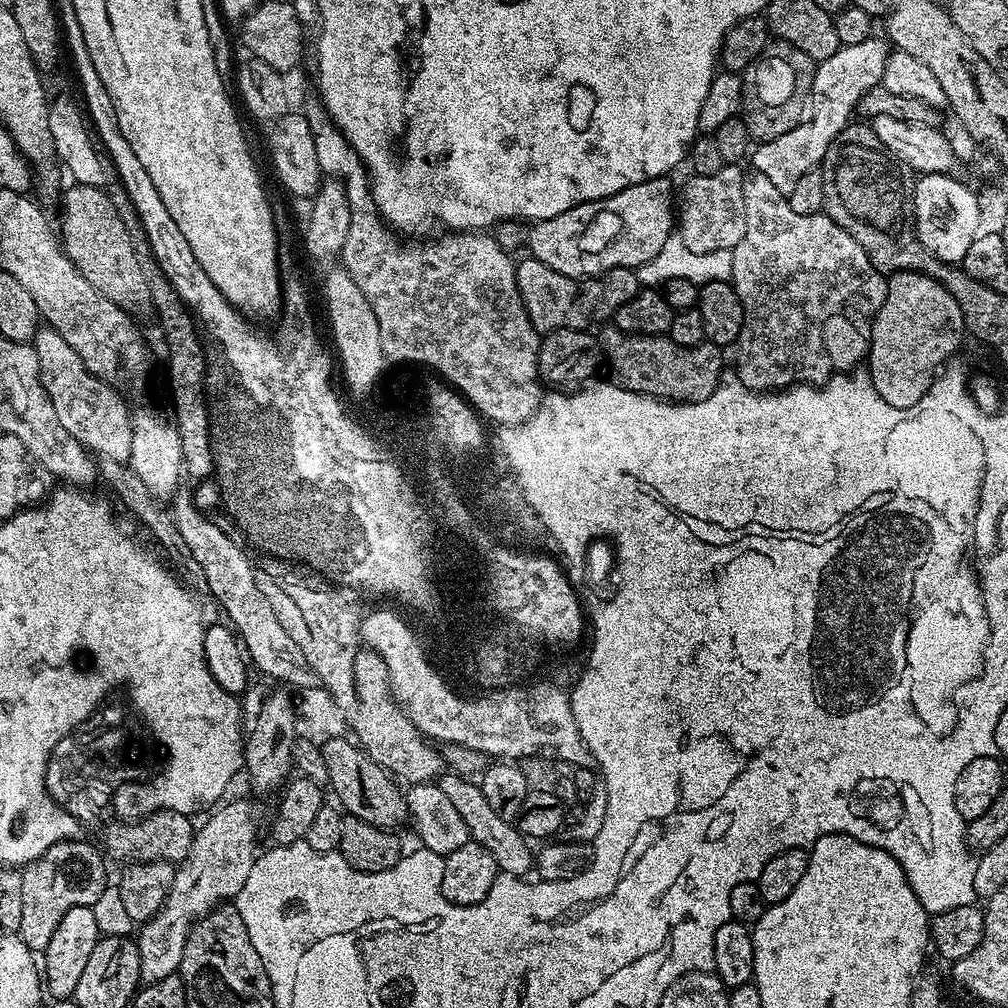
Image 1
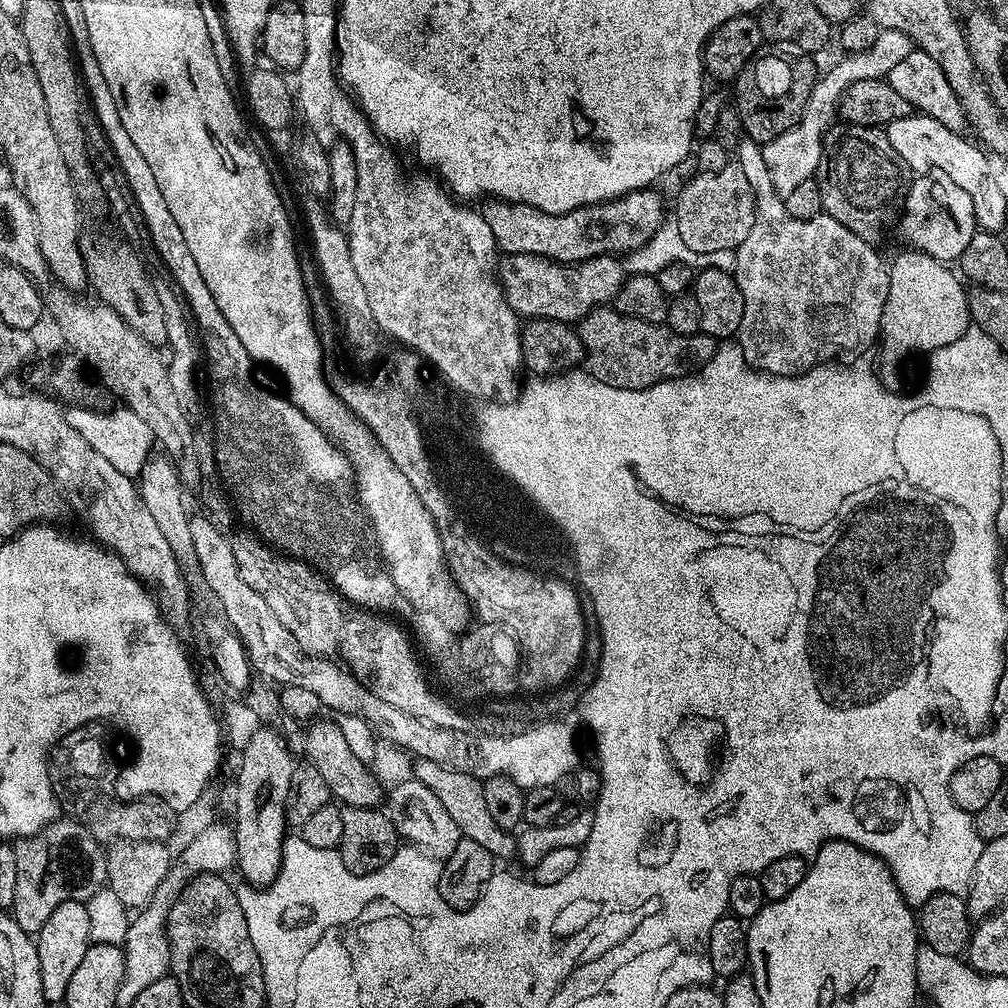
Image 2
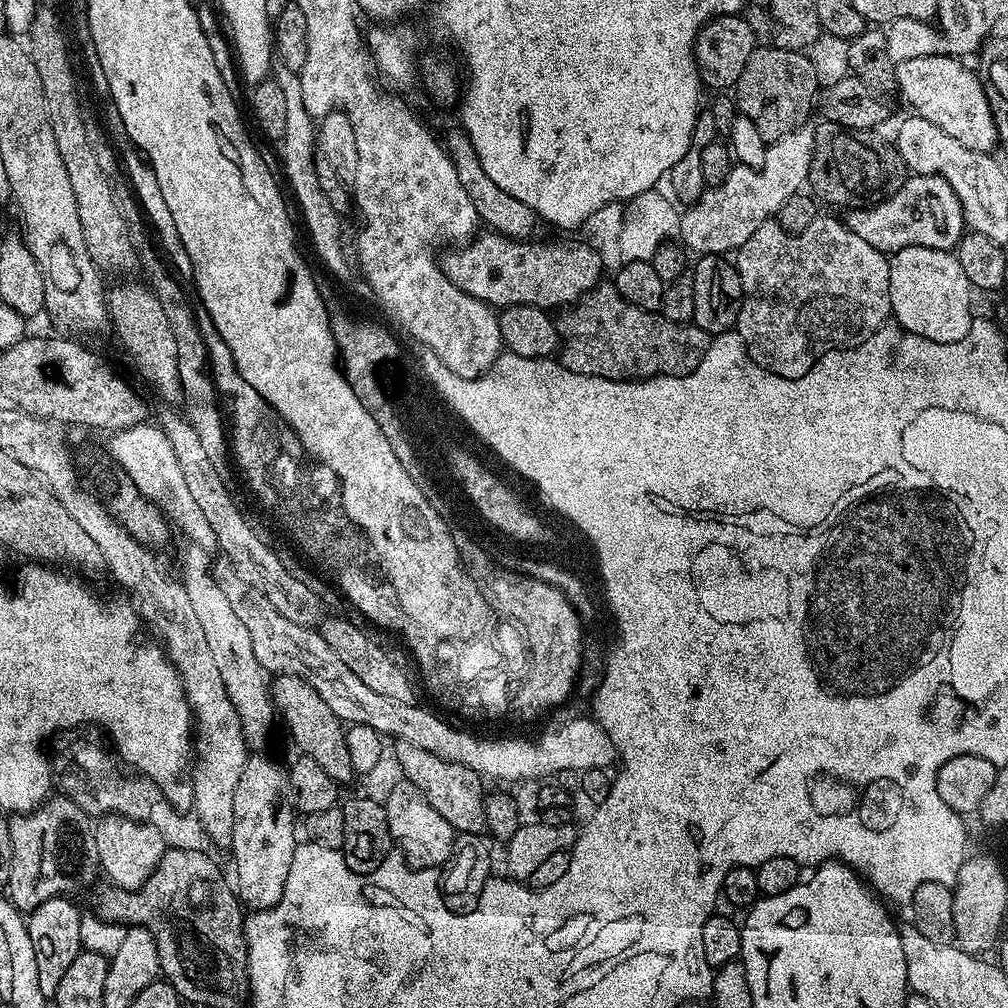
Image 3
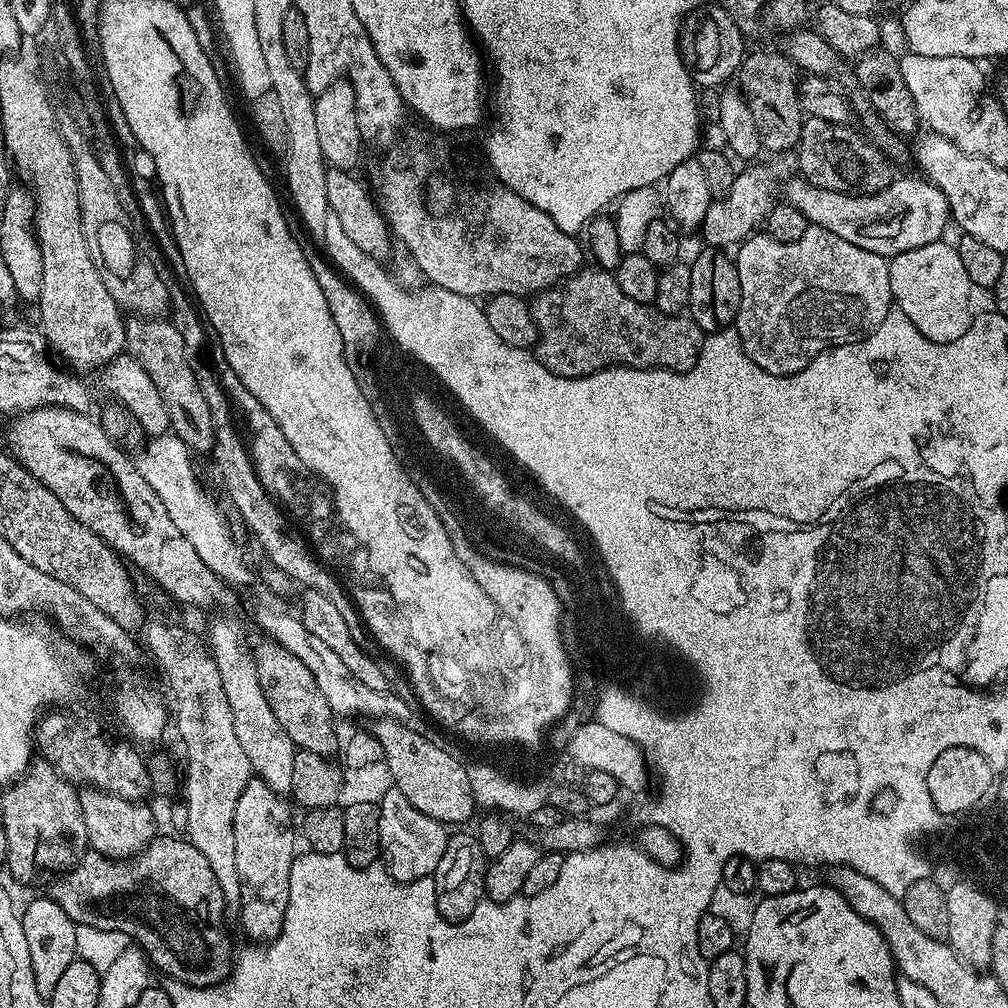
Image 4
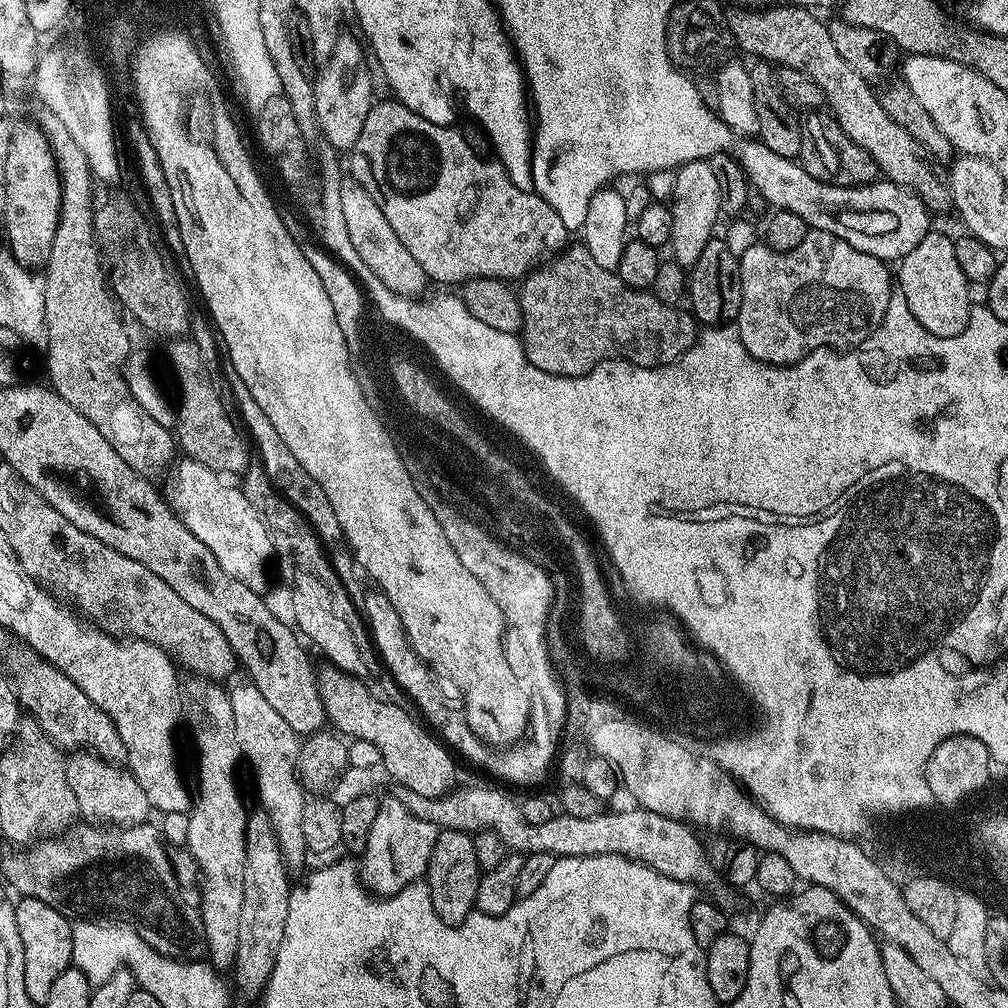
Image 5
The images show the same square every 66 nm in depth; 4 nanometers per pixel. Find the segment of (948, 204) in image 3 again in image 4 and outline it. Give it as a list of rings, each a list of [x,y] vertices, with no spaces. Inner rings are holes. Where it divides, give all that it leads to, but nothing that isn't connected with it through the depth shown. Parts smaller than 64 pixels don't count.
[[[795,178],[788,184],[787,203],[798,206],[802,214],[806,214],[809,225],[817,229],[825,228],[838,238],[846,238],[846,242],[854,242],[854,246],[862,246],[862,250],[870,250],[874,254],[885,258],[891,258],[902,254],[906,250],[918,250],[918,246],[926,246],[930,242],[941,239],[950,228],[950,213],[946,194],[938,190],[935,184],[927,178],[920,180],[900,180],[893,179],[886,190],[875,192],[872,196],[851,196],[849,192],[835,192],[834,190],[822,190],[818,186],[808,183],[803,178]]]

